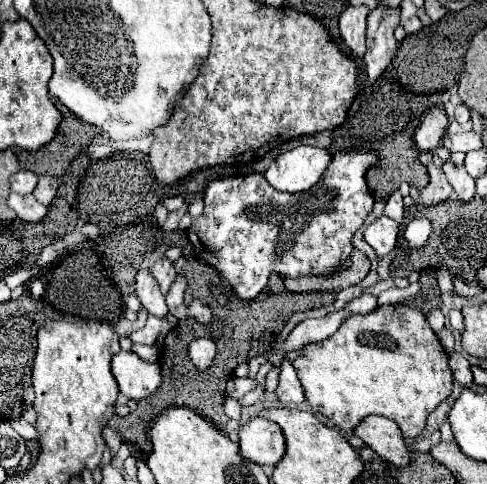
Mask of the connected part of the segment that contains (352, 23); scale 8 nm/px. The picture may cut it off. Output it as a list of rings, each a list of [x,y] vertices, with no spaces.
[[[348,6],[340,12],[338,18],[338,30],[344,40],[344,44],[352,50],[354,56],[362,56],[366,52],[366,18],[368,18],[366,6]]]

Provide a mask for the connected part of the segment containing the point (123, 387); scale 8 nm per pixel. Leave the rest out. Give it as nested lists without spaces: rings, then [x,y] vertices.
[[[118,352],[112,358],[112,374],[118,380],[120,392],[132,400],[150,396],[162,380],[158,362],[144,362],[134,352]]]

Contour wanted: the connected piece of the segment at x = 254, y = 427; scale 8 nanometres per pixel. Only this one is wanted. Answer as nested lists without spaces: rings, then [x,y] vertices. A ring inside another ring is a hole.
[[[252,418],[240,430],[240,454],[260,466],[278,464],[284,456],[284,434],[272,420]]]

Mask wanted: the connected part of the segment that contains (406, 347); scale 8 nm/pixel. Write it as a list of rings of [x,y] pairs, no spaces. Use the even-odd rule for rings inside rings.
[[[418,296],[414,304],[378,306],[370,314],[346,318],[342,326],[334,332],[334,336],[304,346],[302,354],[292,364],[302,382],[306,402],[312,406],[312,410],[332,420],[340,432],[354,432],[356,424],[360,424],[362,418],[370,414],[380,414],[392,418],[400,426],[404,438],[420,436],[426,426],[426,416],[452,392],[448,354],[428,326],[422,304],[424,296]]]

